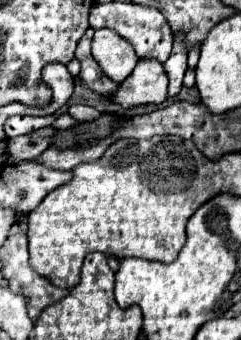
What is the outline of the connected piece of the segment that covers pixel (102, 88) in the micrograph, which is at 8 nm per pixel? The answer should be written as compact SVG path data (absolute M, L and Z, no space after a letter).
M88 28L86 34L82 36L82 40L78 42L78 50L76 50L76 60L80 62L82 70L80 70L80 78L84 82L84 86L88 86L92 92L100 94L100 96L110 96L112 92L118 90L118 84L108 80L104 76L104 72L98 68L96 60L90 54L90 42L92 42L92 34L94 30Z

